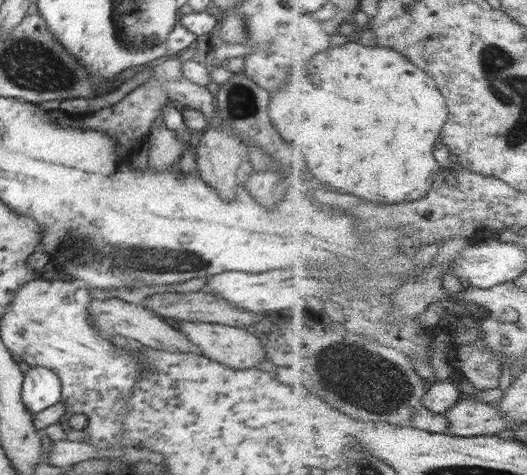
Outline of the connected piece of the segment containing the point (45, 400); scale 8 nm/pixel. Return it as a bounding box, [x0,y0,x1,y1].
[21,367,61,415]

